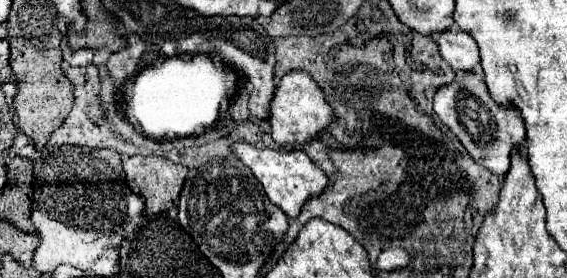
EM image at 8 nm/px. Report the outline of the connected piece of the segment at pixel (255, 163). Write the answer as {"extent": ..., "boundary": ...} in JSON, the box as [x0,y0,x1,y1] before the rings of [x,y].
{"extent":[231,141,329,217],"boundary":[[[235,141],[231,151],[239,161],[243,161],[253,171],[271,203],[281,207],[287,217],[297,217],[303,203],[309,197],[323,191],[323,187],[329,183],[327,175],[311,163],[309,155],[303,149],[269,149],[269,147],[253,147],[247,141]]]}

